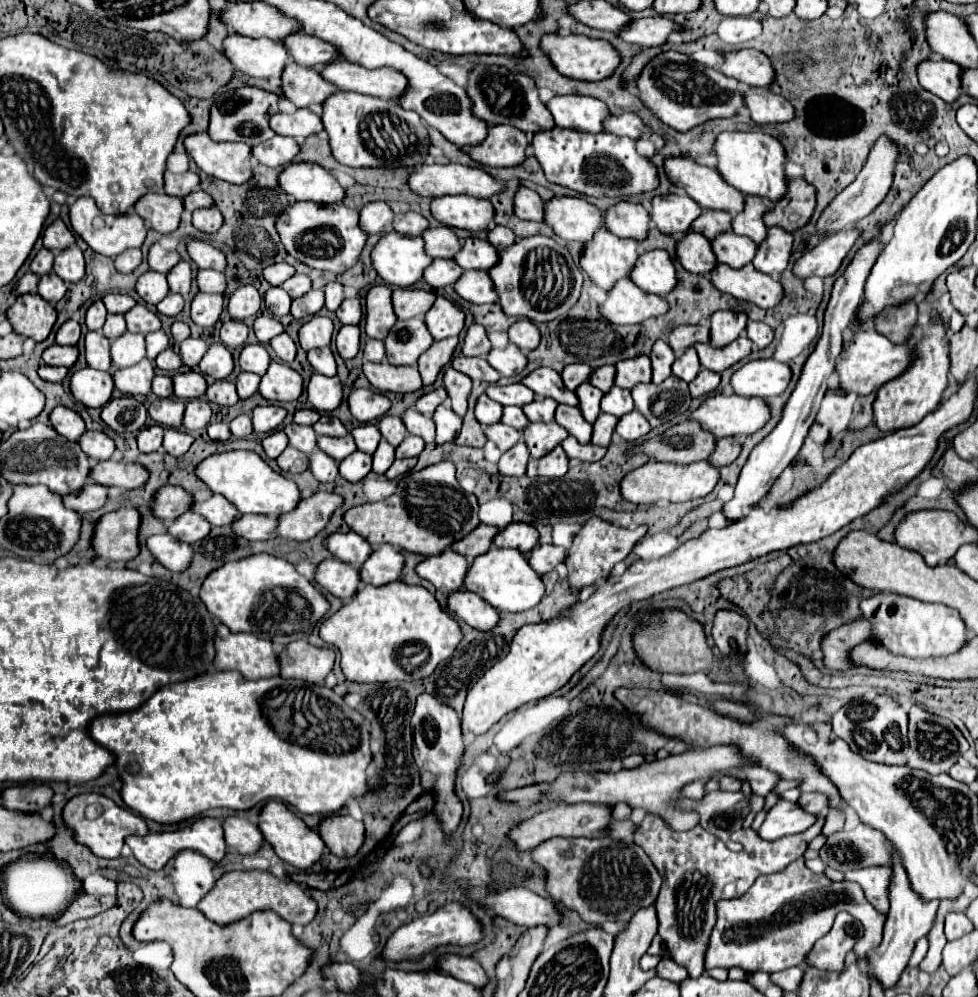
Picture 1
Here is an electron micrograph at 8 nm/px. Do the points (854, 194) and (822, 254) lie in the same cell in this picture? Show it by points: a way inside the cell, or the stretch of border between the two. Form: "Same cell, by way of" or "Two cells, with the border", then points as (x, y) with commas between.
Two cells, with the border (820, 238), (831, 236), (832, 234), (836, 234), (836, 232), (840, 233), (840, 230), (844, 230), (844, 228), (854, 226)

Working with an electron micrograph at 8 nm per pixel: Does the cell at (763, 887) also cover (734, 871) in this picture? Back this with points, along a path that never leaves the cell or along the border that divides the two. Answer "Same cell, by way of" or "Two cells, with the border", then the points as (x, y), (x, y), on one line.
Two cells, with the border (736, 895), (745, 894), (760, 876), (781, 872), (786, 866), (803, 857)

